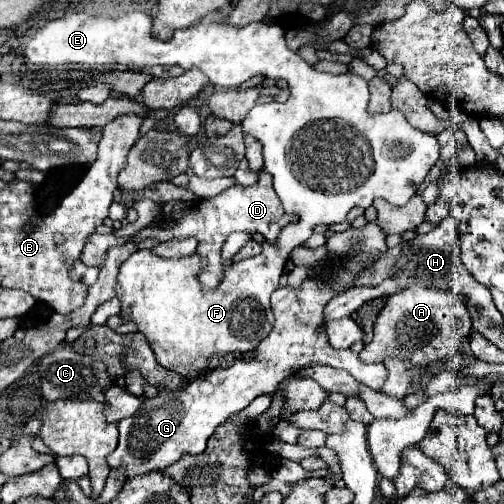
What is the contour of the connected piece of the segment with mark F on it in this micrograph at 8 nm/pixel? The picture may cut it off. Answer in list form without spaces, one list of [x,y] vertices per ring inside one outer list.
[[[263,242],[261,254],[231,264],[225,270],[221,284],[215,290],[205,290],[199,282],[199,274],[205,268],[203,268],[203,260],[197,254],[177,258],[177,260],[167,260],[155,256],[151,250],[137,250],[119,266],[115,292],[117,298],[121,300],[121,314],[127,312],[129,318],[135,322],[137,330],[145,334],[149,346],[155,352],[157,362],[167,370],[195,376],[195,372],[199,372],[199,368],[203,368],[203,364],[207,364],[211,356],[253,350],[271,332],[275,318],[269,306],[269,296],[279,286],[283,266],[285,266],[285,258],[277,256],[273,244]]]

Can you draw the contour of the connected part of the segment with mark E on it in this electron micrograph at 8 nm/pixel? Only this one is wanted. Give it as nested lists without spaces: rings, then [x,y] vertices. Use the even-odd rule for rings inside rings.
[[[83,12],[79,14],[67,14],[63,18],[57,18],[57,20],[51,20],[47,22],[33,38],[31,42],[27,44],[27,50],[25,50],[25,56],[27,56],[27,62],[31,64],[69,64],[69,62],[75,62],[75,64],[91,64],[91,66],[111,66],[111,64],[125,64],[133,70],[141,70],[141,68],[149,68],[149,66],[171,66],[171,64],[177,64],[181,66],[183,70],[189,70],[189,68],[199,68],[207,78],[209,82],[213,82],[215,86],[237,86],[237,84],[243,84],[245,80],[249,80],[251,76],[257,76],[257,74],[263,74],[265,78],[273,78],[273,80],[287,80],[289,82],[289,98],[285,102],[269,102],[265,106],[257,106],[257,108],[251,108],[251,112],[245,116],[245,120],[241,122],[243,126],[243,132],[245,134],[251,134],[255,136],[263,146],[265,146],[265,170],[273,176],[273,186],[275,186],[275,192],[277,196],[281,198],[283,202],[283,208],[289,212],[289,214],[297,214],[299,216],[299,224],[303,226],[303,230],[313,230],[313,226],[317,224],[341,224],[345,222],[345,216],[347,212],[353,208],[353,206],[361,206],[361,208],[369,208],[371,202],[375,198],[383,198],[383,200],[389,200],[393,206],[403,206],[409,202],[409,198],[417,192],[419,184],[425,180],[427,172],[431,170],[431,166],[437,162],[439,158],[439,144],[437,144],[437,138],[429,132],[421,132],[417,128],[413,128],[405,116],[399,112],[399,110],[391,110],[387,114],[369,114],[367,112],[368,102],[370,98],[369,86],[367,80],[363,80],[361,76],[353,74],[353,72],[347,72],[347,74],[327,74],[327,72],[317,72],[315,68],[311,68],[297,52],[291,52],[285,44],[285,38],[283,38],[283,28],[277,26],[277,24],[265,24],[265,22],[251,22],[247,26],[231,26],[231,24],[223,24],[223,22],[211,22],[211,24],[205,24],[205,22],[199,22],[191,28],[183,28],[183,30],[175,30],[173,38],[171,40],[155,40],[151,38],[149,34],[149,22],[145,20],[145,14],[125,14],[125,16],[119,16],[119,18],[93,18],[93,16],[87,16]]]

